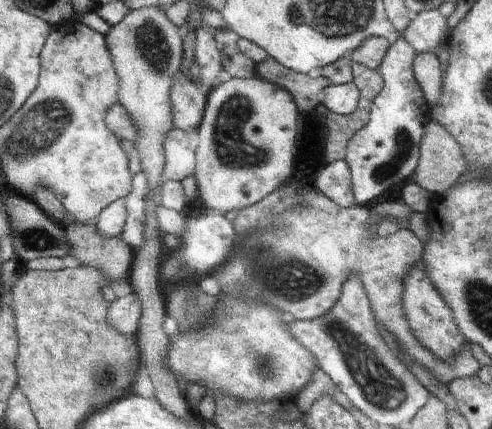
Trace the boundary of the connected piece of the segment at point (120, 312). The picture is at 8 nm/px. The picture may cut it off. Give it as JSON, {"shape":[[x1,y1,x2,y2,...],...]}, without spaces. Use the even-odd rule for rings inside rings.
{"shape":[[135,293,116,298,109,306,107,322,117,332,135,338,138,334,139,320,142,315,141,302,137,300]]}

